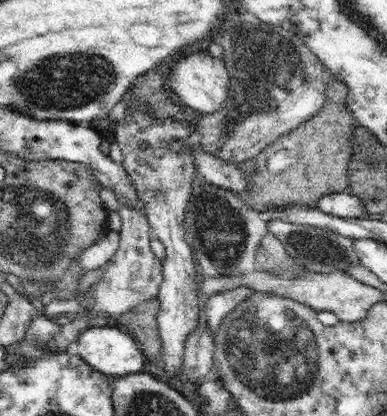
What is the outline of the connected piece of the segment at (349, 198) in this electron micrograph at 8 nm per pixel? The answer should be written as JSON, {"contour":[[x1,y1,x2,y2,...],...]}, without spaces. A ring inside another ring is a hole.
{"contour":[[348,191,325,196,319,205,319,210,334,219,361,219,363,221,365,214,369,215,369,210,360,197]]}

